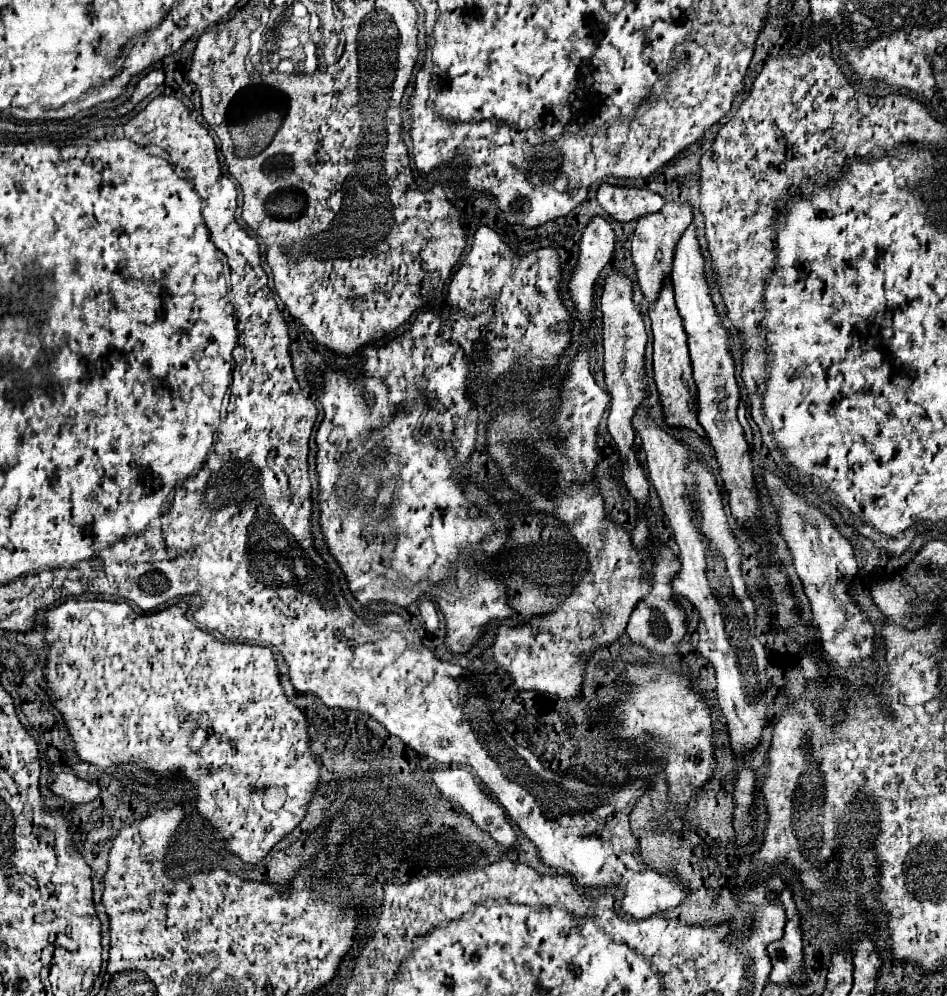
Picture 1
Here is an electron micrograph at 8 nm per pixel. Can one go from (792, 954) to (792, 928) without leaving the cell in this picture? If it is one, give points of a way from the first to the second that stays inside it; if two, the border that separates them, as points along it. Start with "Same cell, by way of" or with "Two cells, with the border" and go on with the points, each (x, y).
Same cell, by way of (796, 941)

